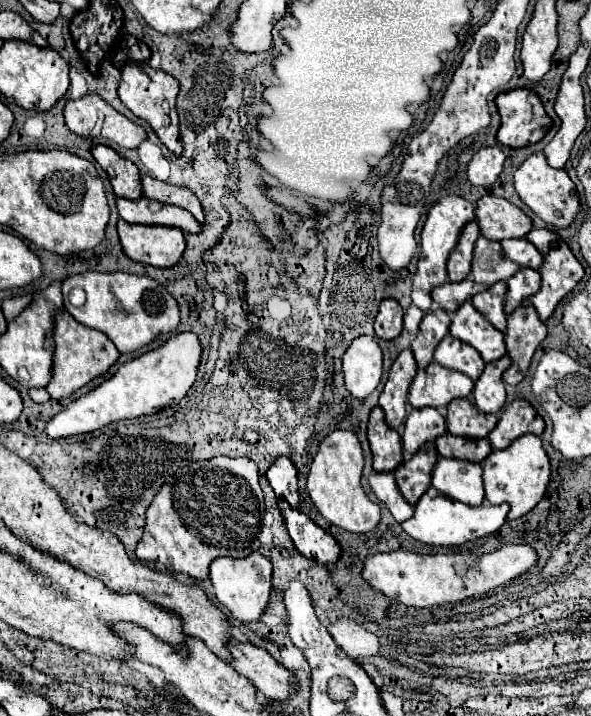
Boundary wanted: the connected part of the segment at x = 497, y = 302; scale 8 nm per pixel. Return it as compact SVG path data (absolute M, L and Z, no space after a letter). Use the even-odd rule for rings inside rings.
M498 281L486 291L474 295L470 303L502 333L506 333L506 313L504 313L504 297L506 297L506 281Z

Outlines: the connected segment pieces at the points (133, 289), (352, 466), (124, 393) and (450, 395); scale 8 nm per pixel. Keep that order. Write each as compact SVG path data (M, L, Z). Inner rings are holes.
M86 271L62 281L64 309L82 325L102 331L112 339L120 353L132 353L152 343L158 335L170 333L180 323L180 309L174 297L154 279L124 271L96 273Z
M332 431L318 447L318 453L310 465L306 491L314 507L322 513L326 521L336 527L342 527L350 533L372 531L380 523L380 507L370 501L360 485L364 467L364 455L360 441L354 431Z
M186 331L170 337L162 347L126 361L124 365L118 367L118 371L110 379L106 379L104 383L100 383L80 399L66 405L58 415L54 415L48 421L46 435L58 439L78 433L90 433L102 429L108 423L120 419L136 419L142 415L156 413L172 403L178 403L196 379L200 353L202 347L194 333Z
M432 361L426 369L418 371L408 391L408 403L414 409L446 407L452 399L468 397L474 381L458 371L450 371Z

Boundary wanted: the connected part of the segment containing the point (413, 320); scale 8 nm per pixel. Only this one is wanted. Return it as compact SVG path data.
M410 305L406 309L406 315L404 315L404 329L410 331L410 333L416 333L418 331L418 325L422 321L422 311L416 307L416 305Z

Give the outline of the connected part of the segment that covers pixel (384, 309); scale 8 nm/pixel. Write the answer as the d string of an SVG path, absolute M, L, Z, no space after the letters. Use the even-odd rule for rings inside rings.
M384 299L380 303L380 309L378 309L378 315L374 321L376 335L380 339L398 337L402 331L402 315L404 315L404 311L396 299Z

